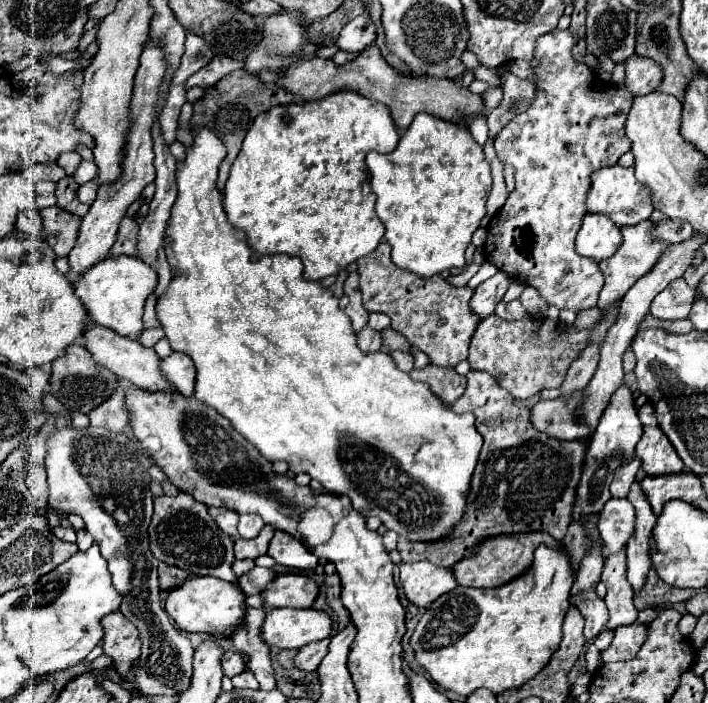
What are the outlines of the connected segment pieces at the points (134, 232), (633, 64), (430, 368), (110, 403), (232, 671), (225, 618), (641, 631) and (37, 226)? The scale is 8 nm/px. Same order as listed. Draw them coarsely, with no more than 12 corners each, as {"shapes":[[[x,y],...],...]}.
{"shapes":[[[124,217],[112,255],[138,255],[138,223]],[[648,57],[626,61],[626,87],[646,95],[662,83],[662,67]],[[426,365],[412,369],[414,381],[426,381],[444,403],[466,389],[466,377],[454,369]],[[122,387],[90,413],[90,425],[120,433],[128,423]],[[224,651],[222,671],[234,677],[246,669],[238,651]],[[216,577],[168,593],[186,633],[230,639],[246,623],[246,595]],[[648,623],[618,627],[602,663],[636,657],[646,641]],[[36,209],[18,215],[16,229],[38,237],[42,217]]]}

